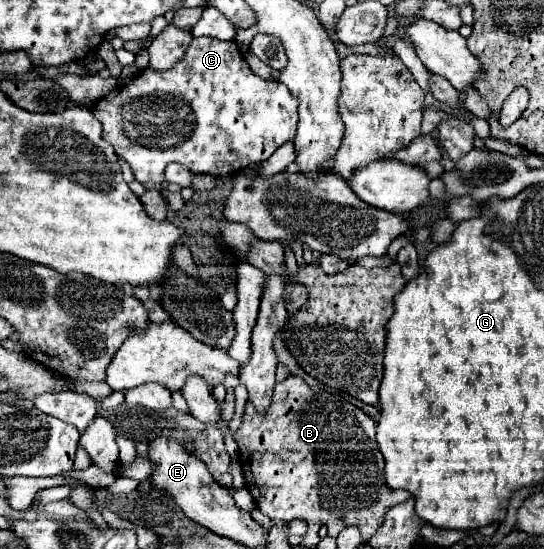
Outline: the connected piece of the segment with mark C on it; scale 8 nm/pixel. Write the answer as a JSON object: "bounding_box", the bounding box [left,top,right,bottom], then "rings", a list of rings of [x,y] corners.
{"bounding_box":[92,36,298,190],"rings":[[[202,36],[202,38],[194,38],[192,40],[186,56],[174,68],[164,70],[164,72],[158,72],[154,68],[144,68],[144,72],[140,72],[136,78],[130,80],[130,96],[122,94],[122,90],[116,90],[110,96],[104,96],[102,100],[98,100],[92,106],[92,114],[102,124],[102,138],[108,144],[114,146],[114,152],[120,158],[124,158],[130,164],[130,168],[134,172],[134,178],[138,182],[142,182],[146,186],[146,190],[152,190],[152,188],[160,190],[162,182],[164,182],[164,168],[170,162],[178,162],[184,168],[188,168],[190,172],[194,172],[194,174],[220,176],[220,174],[234,174],[234,172],[240,172],[244,166],[260,164],[260,162],[268,160],[278,150],[278,146],[282,146],[288,140],[294,140],[294,136],[296,136],[296,128],[298,128],[298,98],[294,98],[294,94],[284,84],[280,84],[280,82],[266,82],[260,76],[256,76],[250,70],[248,62],[244,60],[244,56],[242,56],[242,52],[240,52],[240,48],[238,48],[238,44],[234,40],[218,40],[218,38]]]}

